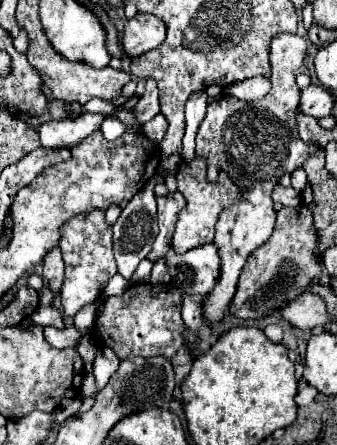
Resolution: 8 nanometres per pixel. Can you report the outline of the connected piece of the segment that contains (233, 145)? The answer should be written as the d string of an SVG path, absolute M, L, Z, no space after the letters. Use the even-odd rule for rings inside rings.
M280 34L272 40L270 48L270 66L272 66L272 90L254 102L242 102L230 94L222 96L208 104L208 114L196 134L196 150L208 162L218 162L224 166L228 176L236 180L236 186L242 192L242 198L224 208L216 222L216 246L222 260L222 276L214 286L210 296L202 306L202 316L206 322L220 322L224 310L228 308L234 292L240 270L252 250L272 236L276 222L274 202L270 198L274 186L284 174L292 174L304 164L304 160L314 152L310 144L304 144L298 138L298 104L300 88L294 80L294 70L302 66L306 58L306 40L296 34Z

